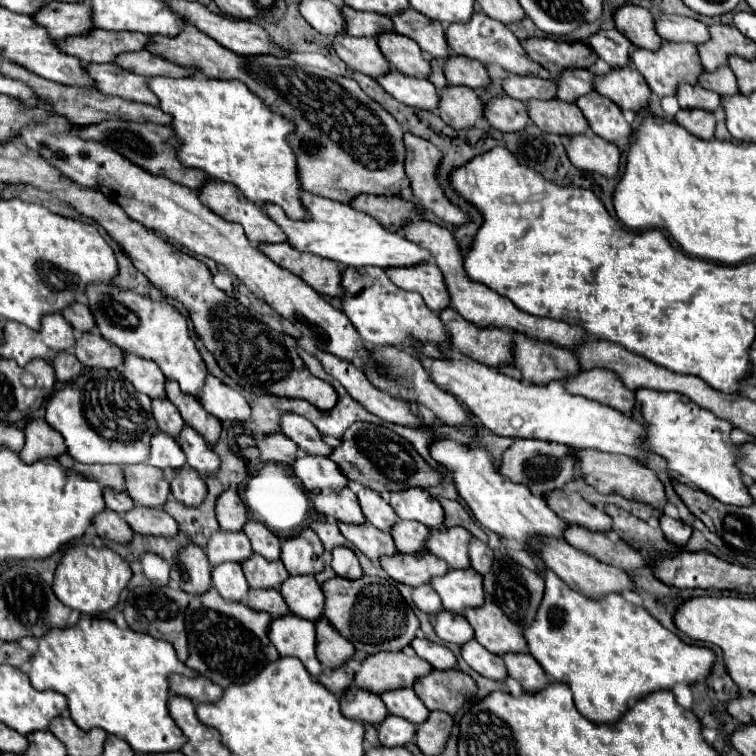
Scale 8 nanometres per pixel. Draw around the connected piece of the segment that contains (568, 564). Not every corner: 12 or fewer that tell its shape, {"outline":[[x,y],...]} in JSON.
{"outline":[[544,543],[544,563],[574,591],[602,599],[632,577],[568,543]]}

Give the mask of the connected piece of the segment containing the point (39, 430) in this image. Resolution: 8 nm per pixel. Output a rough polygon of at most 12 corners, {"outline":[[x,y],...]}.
{"outline":[[44,419],[26,425],[24,463],[60,457],[68,451],[62,435]]}

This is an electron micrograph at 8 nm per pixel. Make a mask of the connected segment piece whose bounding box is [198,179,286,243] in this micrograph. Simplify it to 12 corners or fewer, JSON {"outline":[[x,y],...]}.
{"outline":[[208,179],[198,199],[226,221],[240,223],[252,243],[286,235],[228,183]]}

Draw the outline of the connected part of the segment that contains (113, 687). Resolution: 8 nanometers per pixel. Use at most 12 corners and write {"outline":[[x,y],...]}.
{"outline":[[108,619],[38,639],[30,681],[136,753],[180,751],[168,641]]}

